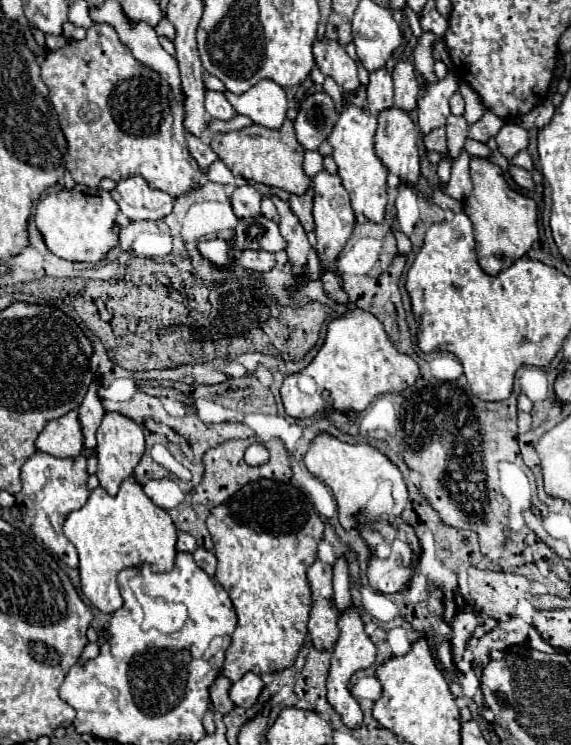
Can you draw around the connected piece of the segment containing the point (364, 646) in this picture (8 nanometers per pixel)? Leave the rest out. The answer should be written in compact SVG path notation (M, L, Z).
M355 607L347 609L341 617L339 617L339 641L333 649L333 657L331 657L331 669L327 675L327 701L331 703L331 707L341 715L341 721L351 727L351 729L359 729L363 723L363 713L361 707L357 703L357 699L351 695L349 691L349 679L353 677L353 673L357 673L359 669L367 669L373 665L375 661L375 645L373 641L365 635L363 631L363 621L359 617L359 611Z

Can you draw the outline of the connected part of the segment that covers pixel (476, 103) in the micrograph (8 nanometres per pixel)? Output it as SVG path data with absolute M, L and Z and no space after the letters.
M459 81L459 93L461 93L463 99L465 99L465 115L463 115L463 117L467 119L467 123L479 121L481 115L485 113L485 107L483 107L483 103L479 101L477 93L475 93L465 81Z

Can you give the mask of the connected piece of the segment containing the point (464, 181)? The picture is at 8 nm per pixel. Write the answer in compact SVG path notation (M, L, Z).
M463 149L461 155L453 161L449 183L441 185L443 191L457 201L465 201L469 197L471 189L473 189L473 183L471 183L471 177L469 177L469 159L471 159L471 155Z

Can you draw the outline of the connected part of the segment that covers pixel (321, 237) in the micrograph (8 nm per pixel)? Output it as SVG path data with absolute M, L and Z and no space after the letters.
M321 171L313 177L313 191L315 191L315 205L313 205L313 217L315 217L315 235L317 235L317 253L321 263L331 263L339 257L341 249L345 247L347 239L351 237L353 223L355 223L355 213L351 209L349 193L345 191L343 183L339 177Z

